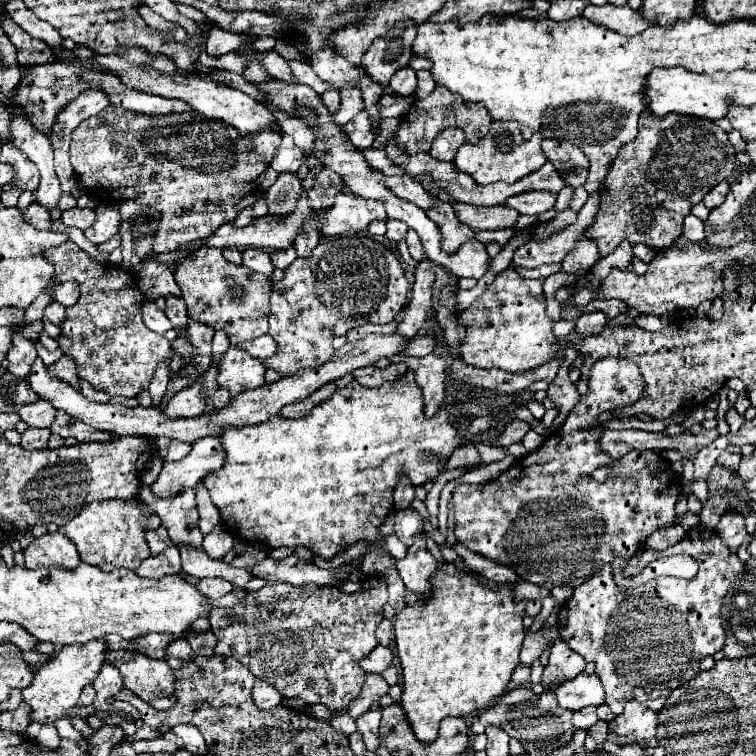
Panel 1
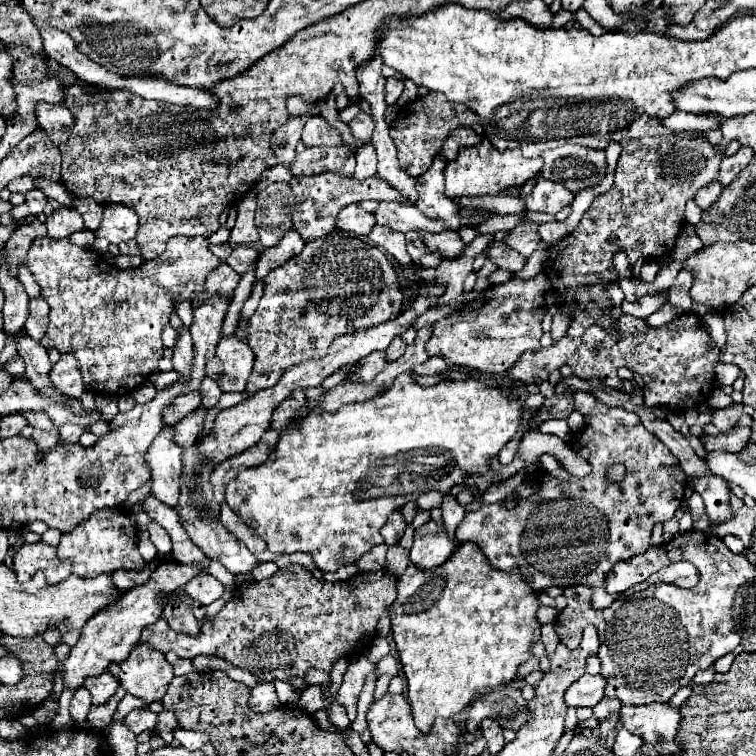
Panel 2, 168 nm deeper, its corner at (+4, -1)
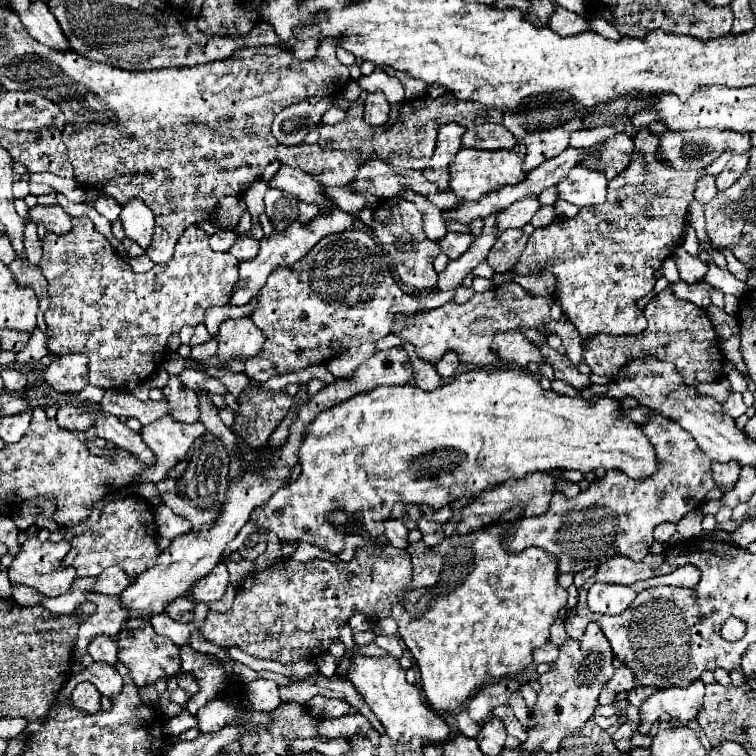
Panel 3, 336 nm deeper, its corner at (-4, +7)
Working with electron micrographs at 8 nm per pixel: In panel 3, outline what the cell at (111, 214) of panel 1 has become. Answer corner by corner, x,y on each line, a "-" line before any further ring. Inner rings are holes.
132,199
120,213
126,237
134,239
142,249
148,249
154,235
154,213
138,199

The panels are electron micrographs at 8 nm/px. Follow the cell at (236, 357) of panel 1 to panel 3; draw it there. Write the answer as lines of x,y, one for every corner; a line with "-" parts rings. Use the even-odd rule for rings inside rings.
250,315
224,319
218,333
218,357
226,365
232,357
250,359
264,345
264,333
254,325

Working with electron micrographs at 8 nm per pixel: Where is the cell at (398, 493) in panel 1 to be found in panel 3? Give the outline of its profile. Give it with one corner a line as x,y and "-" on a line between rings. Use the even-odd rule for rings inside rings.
386,519
384,521
384,527
386,527
386,539
392,547
398,547
398,549
406,549
408,547
408,529
404,527
404,523
400,519

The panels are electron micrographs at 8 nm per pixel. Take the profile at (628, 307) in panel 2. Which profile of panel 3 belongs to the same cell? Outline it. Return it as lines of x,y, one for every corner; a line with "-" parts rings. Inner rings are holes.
678,281
678,283
672,283
670,287
672,287
672,291
674,291
676,297
682,297
682,299
686,299
686,301
692,301
692,303
698,305
698,307
704,307
704,309
706,309
706,307
712,305
712,303
710,303
712,285
708,285
708,283
688,285
688,283
684,283
684,281

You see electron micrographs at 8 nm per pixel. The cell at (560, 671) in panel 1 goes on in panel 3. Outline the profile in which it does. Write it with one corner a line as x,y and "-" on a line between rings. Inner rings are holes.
596,623
586,625
582,639
568,639
560,647
560,655
550,665
550,671
540,675
538,679
542,685
542,691
538,693
538,701
534,705
534,719
538,725
528,731
528,739
520,749
554,753
560,749
560,741
566,735
584,727
584,723
594,715
594,707
598,705
602,687
614,675
612,661
614,651

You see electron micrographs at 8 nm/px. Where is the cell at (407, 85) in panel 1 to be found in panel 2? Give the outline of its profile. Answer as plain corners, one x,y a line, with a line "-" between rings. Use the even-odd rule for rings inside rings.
388,77
386,79
386,105
394,105
398,97
404,91
404,81
398,77

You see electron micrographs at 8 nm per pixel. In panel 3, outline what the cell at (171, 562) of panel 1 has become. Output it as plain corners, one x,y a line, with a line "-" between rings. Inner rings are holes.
110,567
110,569
102,571
102,573
96,577
96,585
92,587
92,593
120,595
128,585
130,585
130,579
128,579
118,567

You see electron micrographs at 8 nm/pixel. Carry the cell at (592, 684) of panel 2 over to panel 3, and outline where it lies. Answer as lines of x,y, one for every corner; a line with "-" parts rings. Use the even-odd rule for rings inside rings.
620,667
616,669
614,677
606,683
606,689
612,689
616,693
622,693
622,691
632,691
636,689
638,683
636,683
636,675
632,673
630,667

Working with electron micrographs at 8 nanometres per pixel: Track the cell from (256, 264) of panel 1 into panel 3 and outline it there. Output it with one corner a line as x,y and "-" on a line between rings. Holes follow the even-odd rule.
242,235
236,239
236,243
232,245
230,253
238,259
238,261
246,261
246,259
254,259
256,253
258,253
258,241
248,237
248,235

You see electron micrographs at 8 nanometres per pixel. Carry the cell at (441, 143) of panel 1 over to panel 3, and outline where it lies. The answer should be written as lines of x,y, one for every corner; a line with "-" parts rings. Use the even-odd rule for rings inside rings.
484,123
484,125
474,125
466,131
464,139
462,139
464,147
472,147
472,149
514,149
516,145
516,137
500,123

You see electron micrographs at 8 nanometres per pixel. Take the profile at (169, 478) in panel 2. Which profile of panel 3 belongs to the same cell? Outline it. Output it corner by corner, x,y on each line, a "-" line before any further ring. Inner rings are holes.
164,415
156,419
150,425
144,425
140,435
144,443
154,451
158,457
158,465
154,469
142,469
136,477
132,487
138,487
140,483
158,483
166,473
182,461
182,457
188,453
190,445
206,433
206,427
202,423
178,423
170,415

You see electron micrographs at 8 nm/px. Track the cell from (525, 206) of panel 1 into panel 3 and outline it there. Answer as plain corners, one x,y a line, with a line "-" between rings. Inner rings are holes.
578,167
572,169
566,181
560,181
560,199
570,201
572,205
578,207
588,207
588,205
600,205
606,201
606,175
598,169
588,169
588,167

